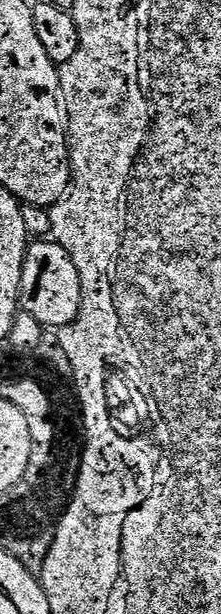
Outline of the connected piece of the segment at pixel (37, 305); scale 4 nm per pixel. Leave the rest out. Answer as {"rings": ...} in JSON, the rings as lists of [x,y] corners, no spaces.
{"rings":[[[33,241],[25,253],[19,307],[45,329],[60,329],[77,322],[81,314],[81,278],[73,259],[56,241]]]}

